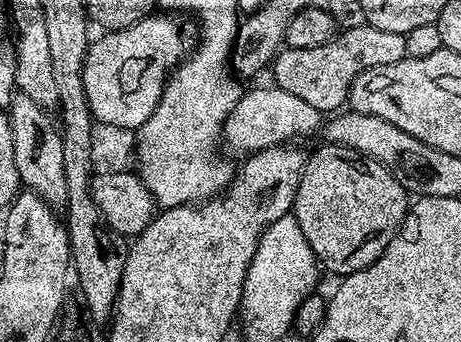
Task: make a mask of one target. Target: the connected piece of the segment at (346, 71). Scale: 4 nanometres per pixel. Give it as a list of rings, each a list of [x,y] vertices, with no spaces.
[[[359,22],[356,28],[340,31],[325,46],[312,48],[284,47],[273,61],[274,87],[297,94],[309,106],[324,114],[335,114],[347,104],[351,83],[365,70],[373,66],[389,66],[389,62],[407,59],[405,35],[393,30],[377,30],[371,24]]]

